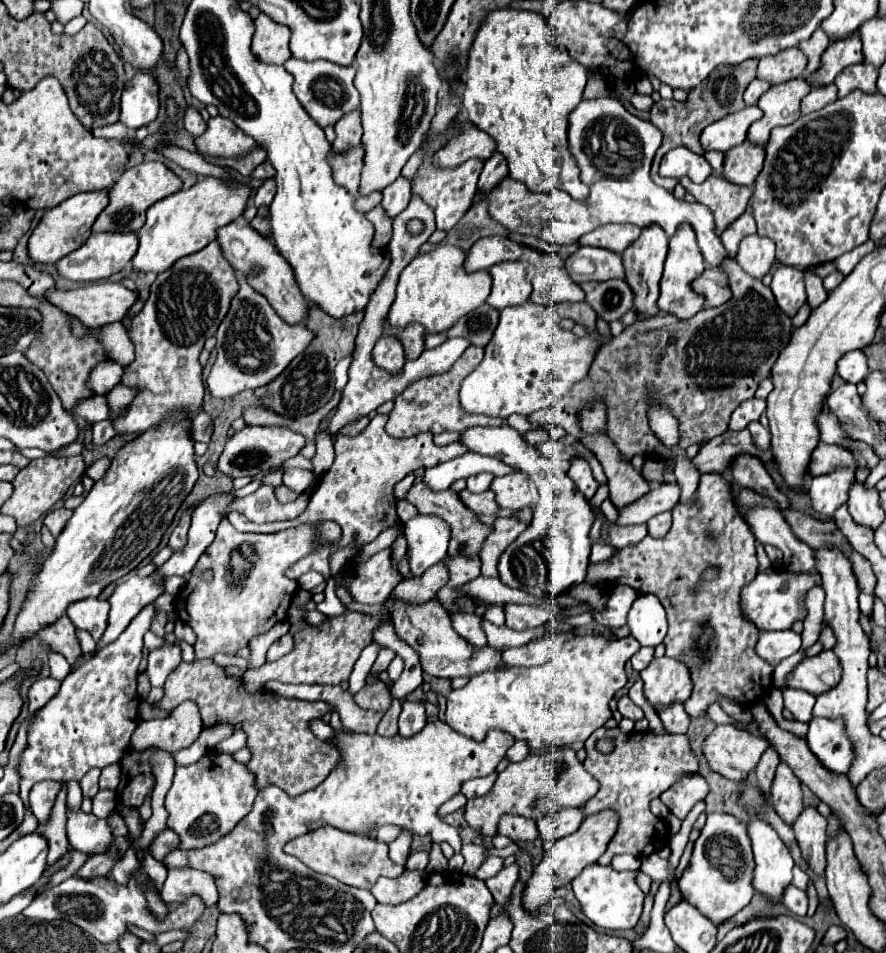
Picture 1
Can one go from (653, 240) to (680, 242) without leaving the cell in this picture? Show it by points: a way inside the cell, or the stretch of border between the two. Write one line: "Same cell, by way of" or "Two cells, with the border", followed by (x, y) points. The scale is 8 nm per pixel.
Two cells, with the border (661, 313), (657, 301), (659, 298), (660, 291), (659, 283), (663, 276), (663, 267), (664, 262), (666, 261), (668, 251), (669, 237)

